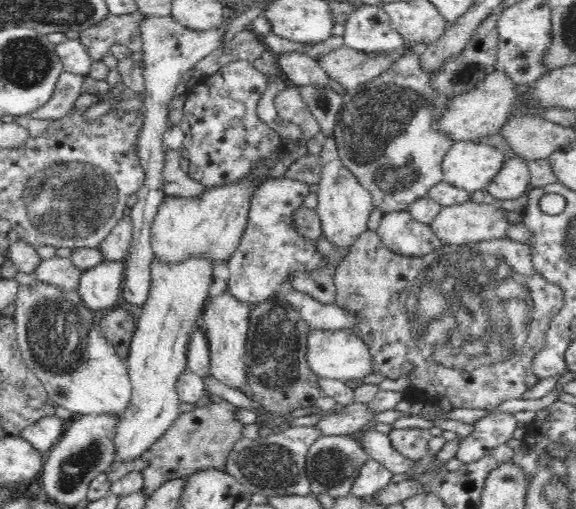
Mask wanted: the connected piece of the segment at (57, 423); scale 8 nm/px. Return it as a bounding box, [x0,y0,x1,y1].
[20,416,68,454]

